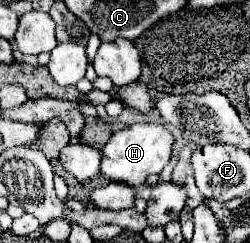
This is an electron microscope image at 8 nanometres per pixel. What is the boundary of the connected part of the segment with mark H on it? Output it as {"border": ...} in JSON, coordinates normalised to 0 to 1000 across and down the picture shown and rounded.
{"border":[[[528,510],[496,535],[472,535],[408,609],[408,724],[440,749],[496,749],[544,782],[584,749],[600,716],[640,716],[664,667],[680,658],[696,568],[640,510]]]}

